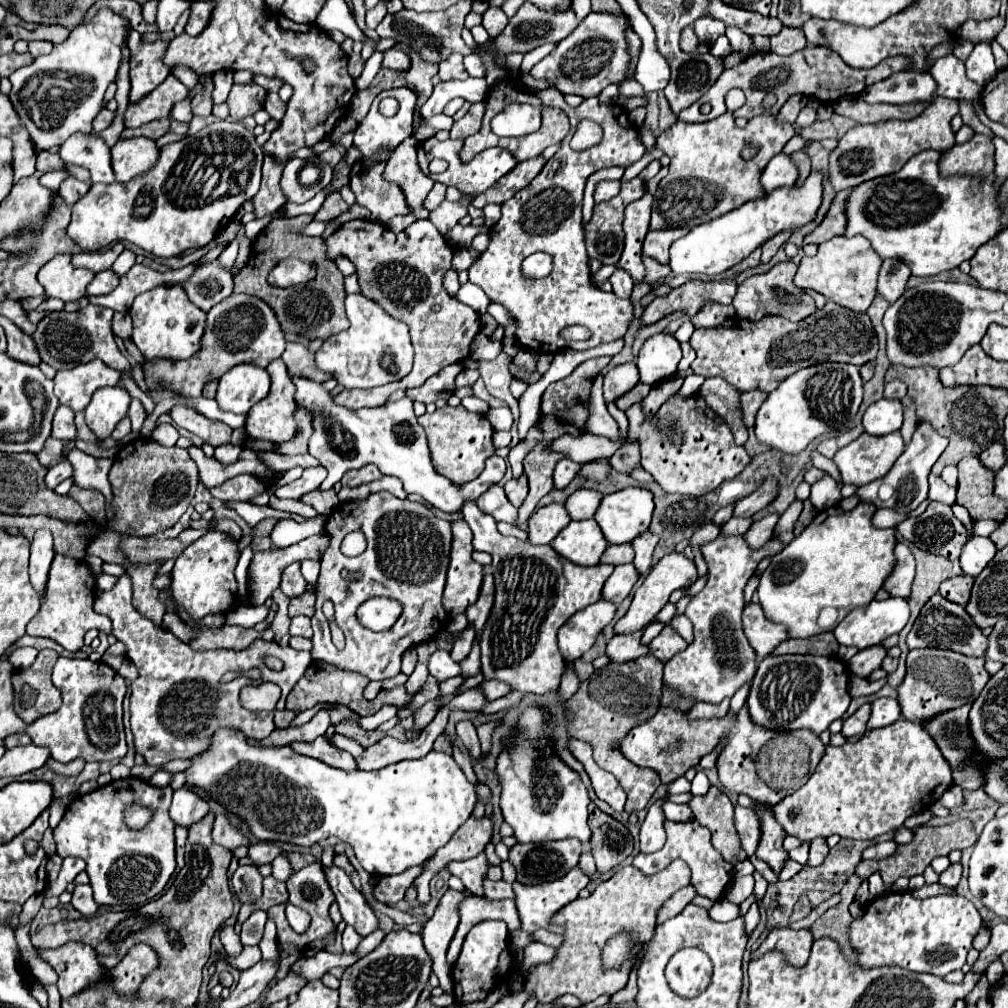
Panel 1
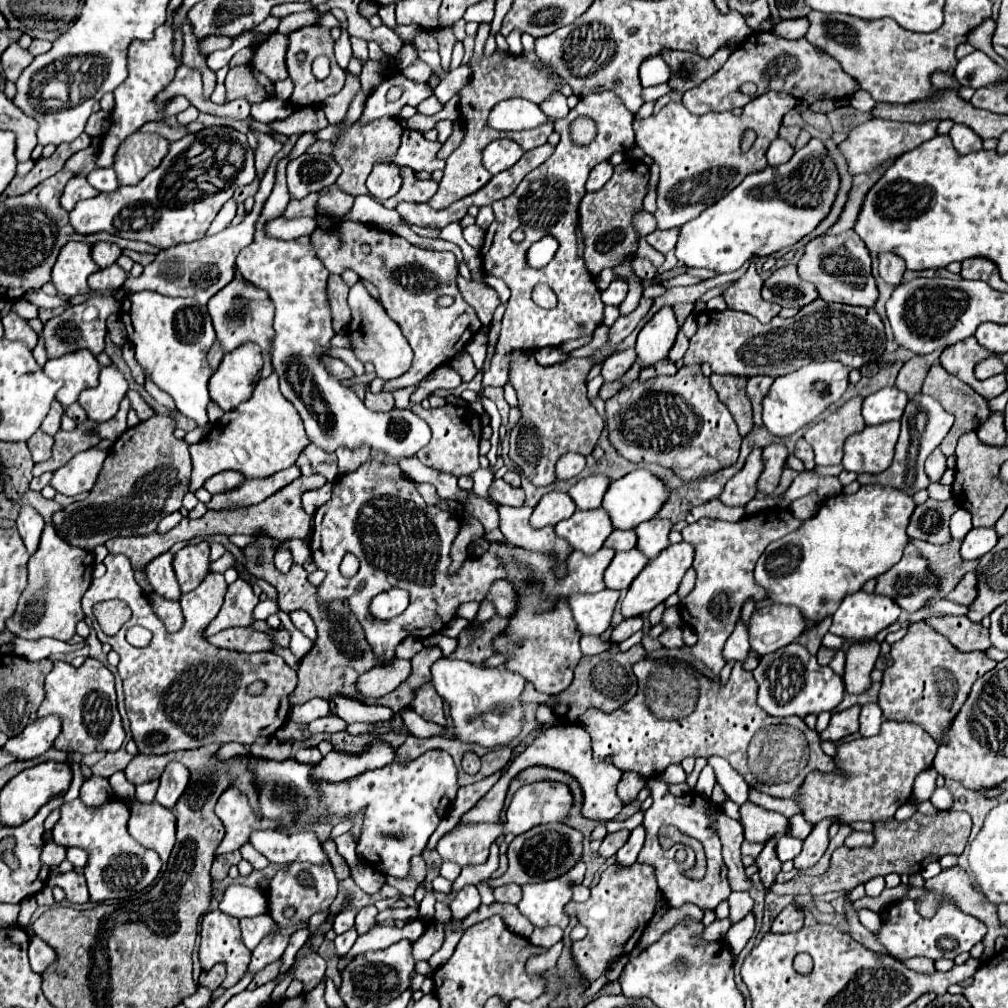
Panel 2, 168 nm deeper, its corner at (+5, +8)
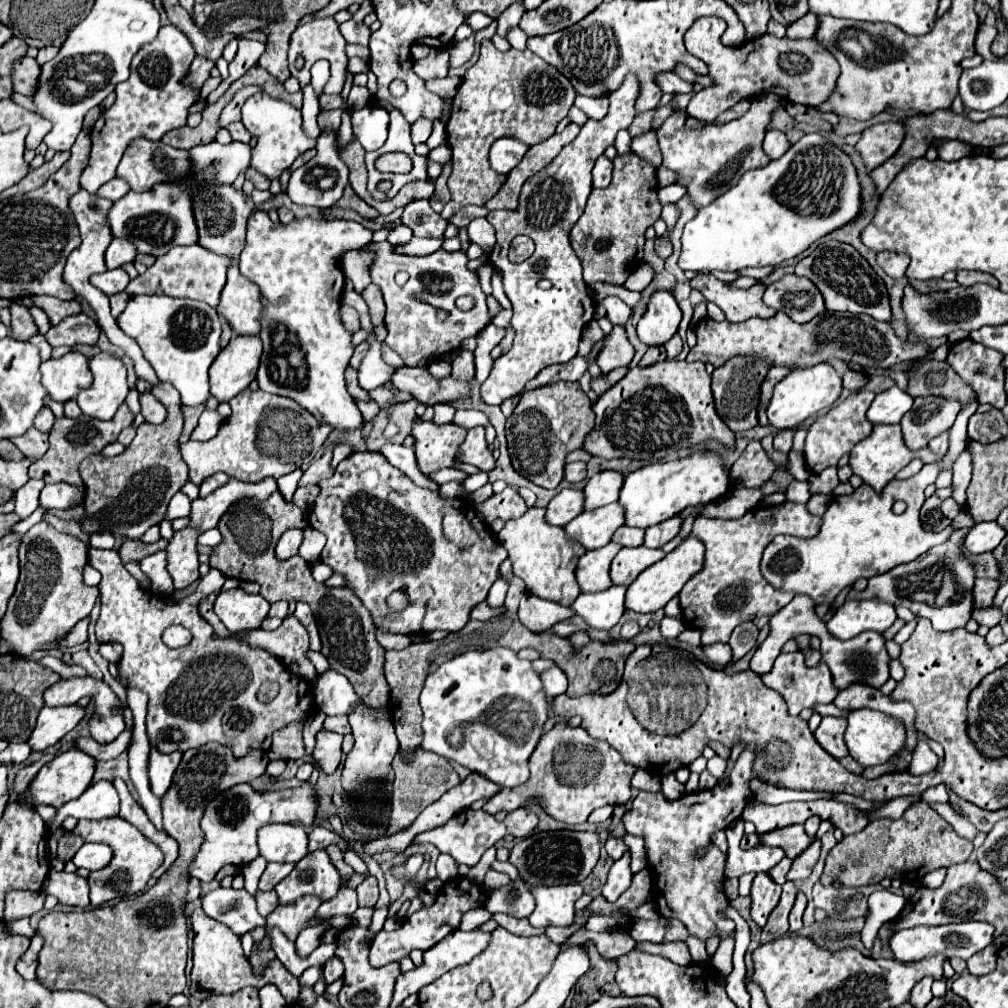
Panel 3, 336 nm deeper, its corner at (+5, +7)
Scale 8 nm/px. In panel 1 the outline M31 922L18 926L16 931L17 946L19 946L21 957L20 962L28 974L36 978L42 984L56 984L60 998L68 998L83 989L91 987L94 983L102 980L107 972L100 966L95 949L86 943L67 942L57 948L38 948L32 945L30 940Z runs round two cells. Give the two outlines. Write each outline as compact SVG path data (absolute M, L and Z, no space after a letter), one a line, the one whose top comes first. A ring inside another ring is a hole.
M31 922L17 927L16 940L21 953L20 962L28 974L36 978L40 983L48 985L56 984L55 971L53 971L53 968L47 962L40 960L36 947L31 943L29 937L30 927Z
M67 942L57 948L38 948L37 954L40 956L40 960L47 962L55 971L60 998L68 998L80 993L107 975L106 970L99 964L95 949L86 943Z

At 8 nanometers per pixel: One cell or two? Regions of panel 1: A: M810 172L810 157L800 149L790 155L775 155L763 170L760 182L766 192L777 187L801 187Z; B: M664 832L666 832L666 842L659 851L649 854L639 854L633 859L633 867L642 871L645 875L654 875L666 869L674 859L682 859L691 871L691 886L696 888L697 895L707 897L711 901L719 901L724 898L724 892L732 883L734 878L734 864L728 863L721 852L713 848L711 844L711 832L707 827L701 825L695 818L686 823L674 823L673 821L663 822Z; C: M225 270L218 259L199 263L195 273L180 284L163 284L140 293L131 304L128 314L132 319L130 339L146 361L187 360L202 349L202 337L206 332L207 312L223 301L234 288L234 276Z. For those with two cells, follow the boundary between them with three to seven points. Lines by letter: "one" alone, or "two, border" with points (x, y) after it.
A: two, border (790, 155), (790, 159), (798, 168), (798, 176), (794, 185)
B: one
C: two, border (181, 283), (186, 297), (206, 312)

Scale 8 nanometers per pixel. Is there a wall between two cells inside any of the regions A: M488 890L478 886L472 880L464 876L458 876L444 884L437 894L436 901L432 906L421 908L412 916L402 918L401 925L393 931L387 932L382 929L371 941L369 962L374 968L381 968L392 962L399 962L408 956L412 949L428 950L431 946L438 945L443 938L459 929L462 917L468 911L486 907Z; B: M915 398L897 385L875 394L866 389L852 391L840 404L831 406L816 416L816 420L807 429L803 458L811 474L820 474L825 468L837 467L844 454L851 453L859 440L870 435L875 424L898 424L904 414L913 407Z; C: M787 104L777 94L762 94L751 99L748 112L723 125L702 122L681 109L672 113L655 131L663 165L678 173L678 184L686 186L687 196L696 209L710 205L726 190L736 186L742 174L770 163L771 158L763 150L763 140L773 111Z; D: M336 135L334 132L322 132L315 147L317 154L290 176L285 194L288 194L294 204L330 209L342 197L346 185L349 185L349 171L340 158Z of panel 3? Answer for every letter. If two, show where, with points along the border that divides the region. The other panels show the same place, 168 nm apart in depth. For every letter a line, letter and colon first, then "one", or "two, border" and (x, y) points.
A: one
B: two, border (877, 395), (871, 401), (866, 411), (867, 418), (873, 424)
C: one
D: one

